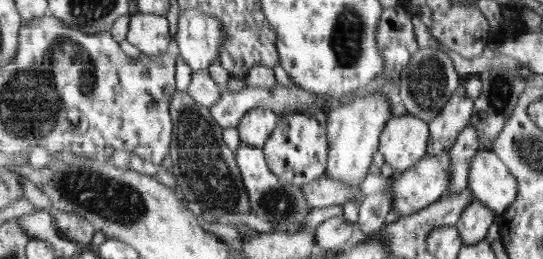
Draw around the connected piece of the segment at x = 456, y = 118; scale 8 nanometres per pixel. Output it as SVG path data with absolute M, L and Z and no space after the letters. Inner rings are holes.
M463 76L461 86L448 101L444 110L429 122L430 138L427 154L434 156L449 152L458 142L466 127L470 125L474 114L475 100L466 91L467 76Z

